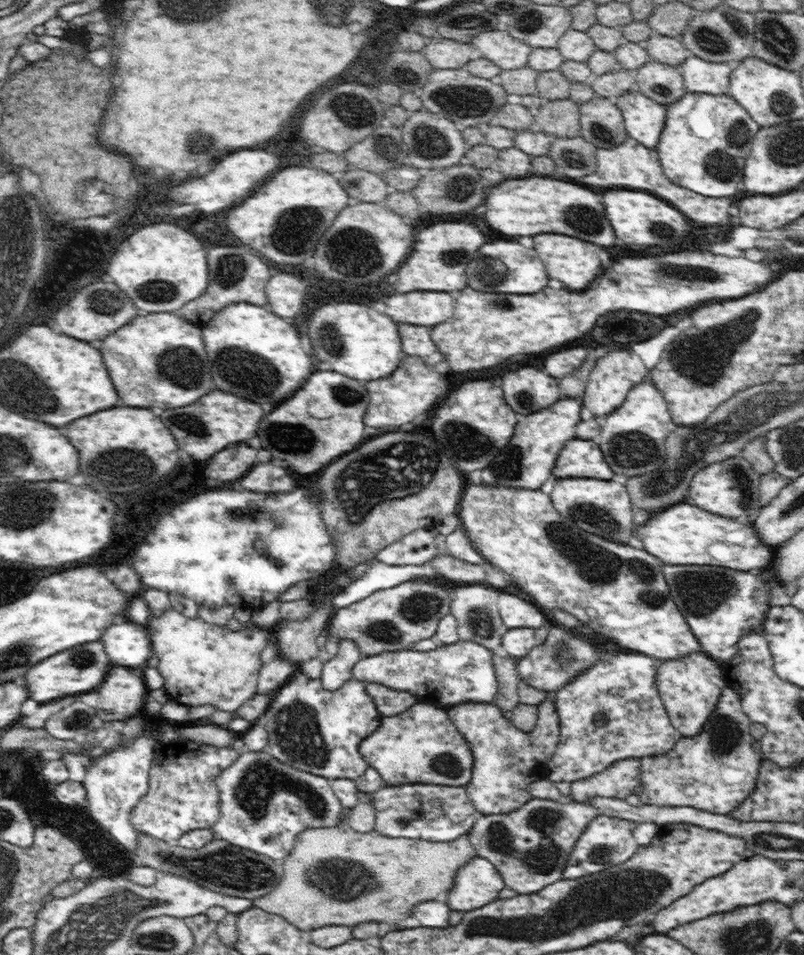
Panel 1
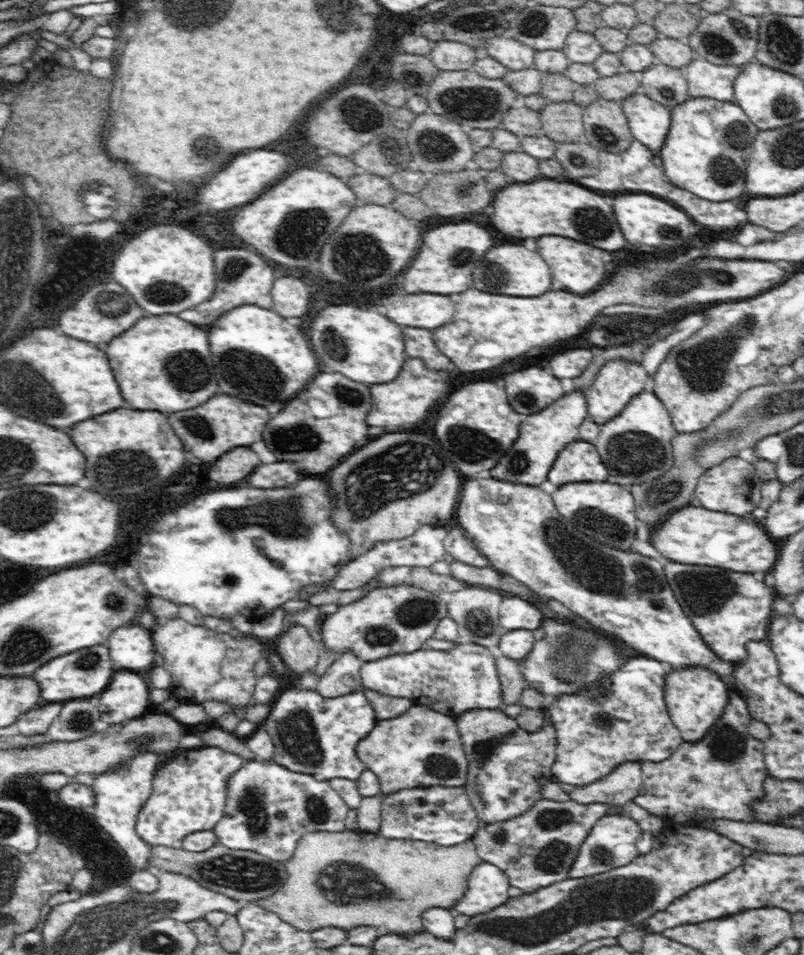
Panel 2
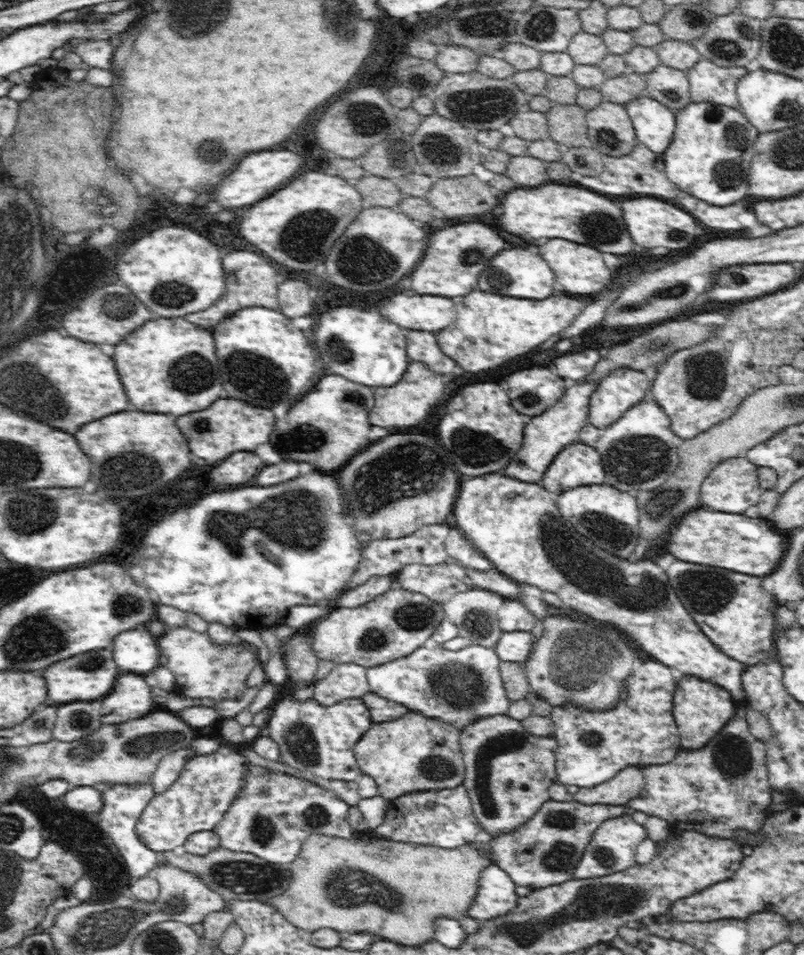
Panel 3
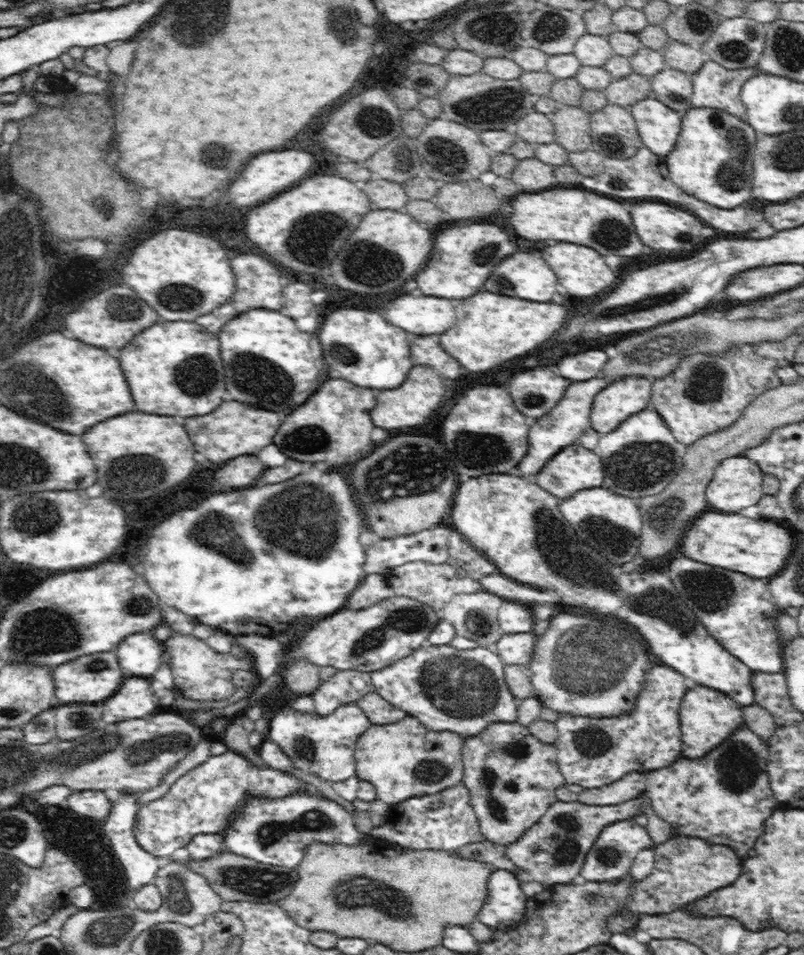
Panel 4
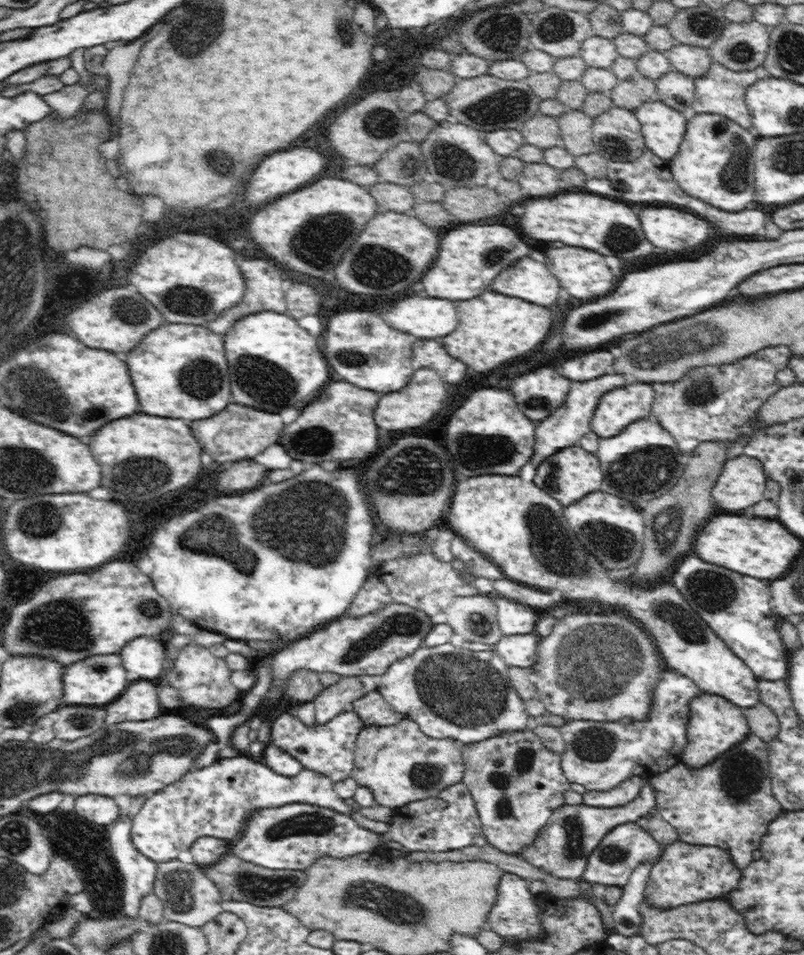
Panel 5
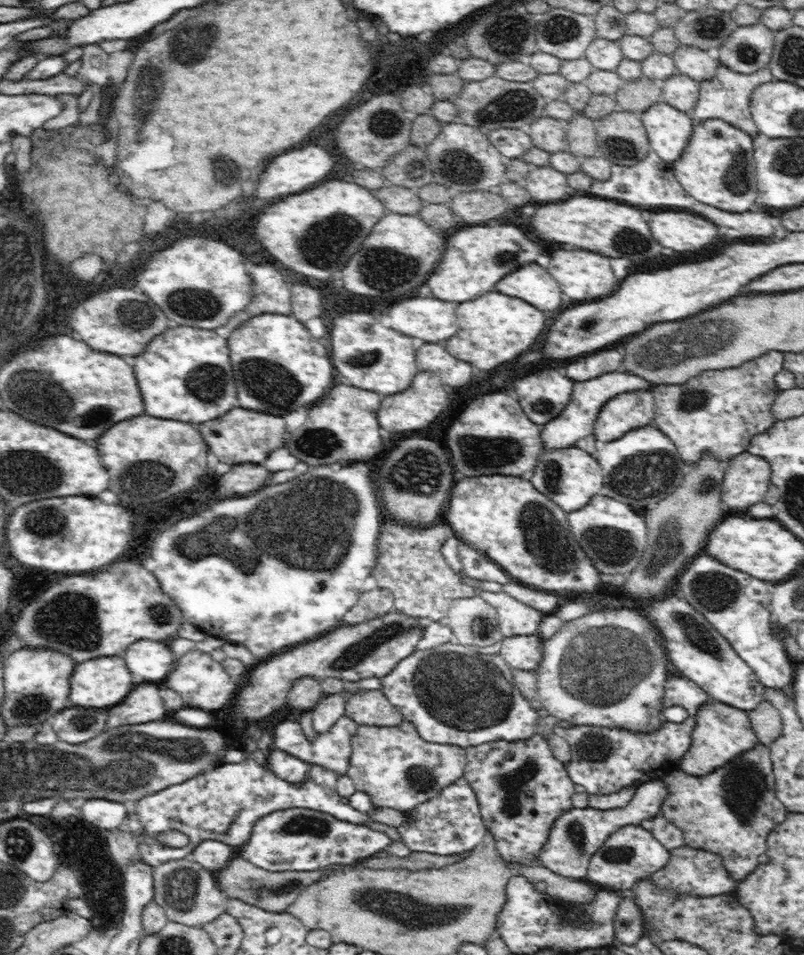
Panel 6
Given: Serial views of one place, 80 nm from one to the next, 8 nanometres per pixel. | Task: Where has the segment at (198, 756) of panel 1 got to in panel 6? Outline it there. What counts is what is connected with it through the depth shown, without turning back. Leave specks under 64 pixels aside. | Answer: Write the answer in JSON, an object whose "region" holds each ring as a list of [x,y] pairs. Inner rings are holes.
{"region":[[[247,756],[246,759],[239,763],[226,762],[224,765],[212,771],[207,771],[206,774],[198,777],[188,778],[184,782],[167,786],[164,790],[159,790],[135,802],[135,812],[141,824],[141,832],[139,834],[132,832],[132,835],[136,839],[136,847],[140,851],[141,858],[150,866],[156,867],[168,861],[183,859],[184,856],[193,852],[200,842],[206,840],[218,840],[236,849],[241,848],[248,842],[254,822],[257,822],[266,814],[274,813],[278,810],[298,808],[319,810],[319,812],[331,814],[331,816],[339,818],[339,820],[360,825],[370,819],[366,813],[360,812],[349,804],[340,801],[342,798],[335,787],[339,775],[325,770],[324,767],[311,766],[309,776],[305,782],[291,784],[291,782],[286,782],[280,777],[276,777],[274,772],[266,765],[262,765]],[[168,831],[176,831],[186,835],[188,842],[184,846],[178,846],[178,848],[159,842],[157,840],[159,834]]]}

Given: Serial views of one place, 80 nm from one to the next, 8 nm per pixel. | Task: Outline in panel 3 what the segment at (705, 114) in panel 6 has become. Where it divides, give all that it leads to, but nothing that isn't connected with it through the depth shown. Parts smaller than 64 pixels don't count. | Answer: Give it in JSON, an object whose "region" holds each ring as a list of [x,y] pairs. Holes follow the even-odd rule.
{"region":[[[702,58],[693,68],[686,70],[686,74],[691,102],[711,102],[738,108],[737,82],[747,74],[745,67],[725,68]]]}

